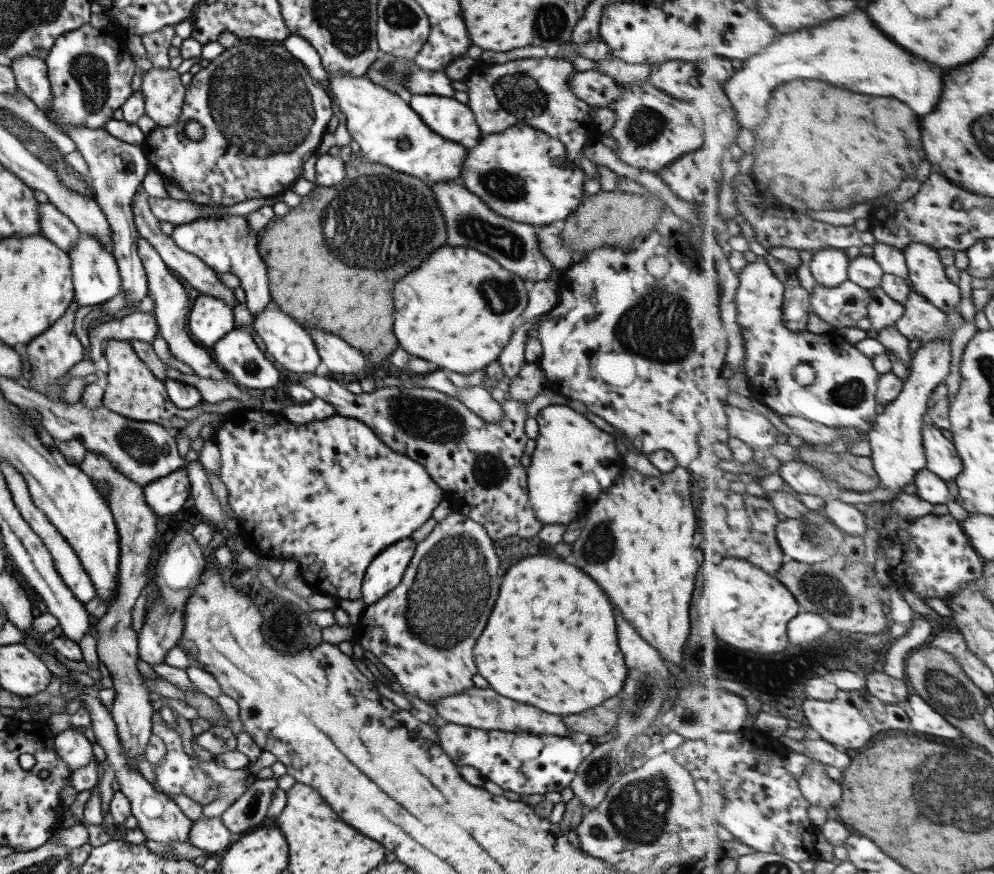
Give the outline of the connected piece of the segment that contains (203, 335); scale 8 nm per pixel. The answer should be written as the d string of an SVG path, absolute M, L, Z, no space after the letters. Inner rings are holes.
M198 295L186 316L190 337L203 347L212 347L233 325L232 308L213 296Z

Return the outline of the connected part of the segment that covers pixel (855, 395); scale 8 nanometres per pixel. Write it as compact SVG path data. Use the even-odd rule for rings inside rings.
M764 260L739 263L738 271L740 286L736 303L745 342L747 361L744 373L752 382L754 396L785 416L803 417L829 428L857 426L871 431L876 423L872 409L878 403L878 387L883 375L873 368L871 359L839 333L789 330L783 322L785 284ZM803 363L809 363L817 370L817 377L809 386L799 384L794 377L794 369Z

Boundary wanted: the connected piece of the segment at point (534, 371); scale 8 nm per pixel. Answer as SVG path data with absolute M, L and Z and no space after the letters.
M525 362L510 381L509 388L505 390L506 398L517 401L529 401L545 387L544 376L537 363Z

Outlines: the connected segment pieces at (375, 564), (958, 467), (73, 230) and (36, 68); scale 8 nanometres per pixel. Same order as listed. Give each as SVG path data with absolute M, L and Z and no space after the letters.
M411 538L397 540L397 544L391 544L369 562L367 572L361 578L360 593L364 606L373 604L397 586L413 550L415 542Z
M935 424L923 427L923 444L925 444L927 468L936 472L943 480L953 480L964 471L963 460L959 456L956 444L945 436Z
M47 202L38 204L41 236L57 246L62 252L69 253L80 238L79 230L70 222L65 214Z
M21 55L10 64L16 88L33 101L41 112L51 103L50 84L46 75L44 59L37 56Z

